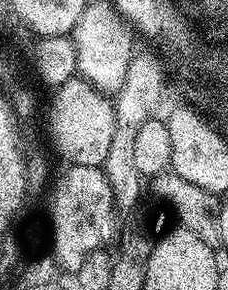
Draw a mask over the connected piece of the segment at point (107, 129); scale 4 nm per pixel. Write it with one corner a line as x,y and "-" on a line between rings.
79,75
55,86
53,93
56,94
48,109
48,129
52,132
57,151
72,165
103,166
106,151
110,151
110,142
114,136
116,110
113,102

